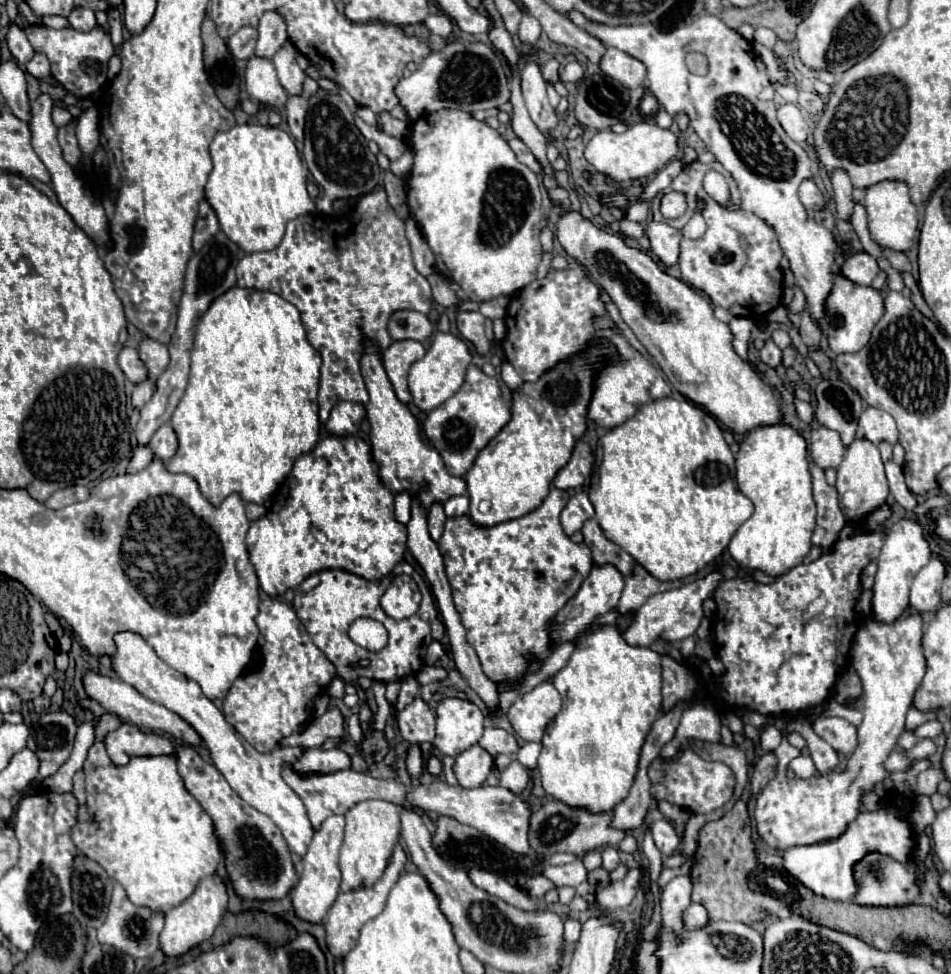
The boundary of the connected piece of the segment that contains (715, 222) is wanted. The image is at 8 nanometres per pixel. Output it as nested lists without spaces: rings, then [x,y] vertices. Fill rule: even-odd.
[[[693,161],[693,163],[685,165],[685,169],[673,179],[671,189],[673,191],[683,191],[687,195],[687,203],[689,203],[687,213],[679,219],[665,219],[659,213],[661,195],[657,195],[653,199],[653,205],[651,205],[653,219],[655,221],[665,221],[667,225],[671,225],[675,229],[681,229],[691,219],[691,215],[695,213],[697,201],[703,201],[705,207],[703,207],[701,213],[703,213],[709,229],[703,235],[703,239],[699,239],[699,241],[689,241],[689,239],[681,241],[679,267],[681,267],[683,281],[689,283],[691,287],[697,287],[699,291],[705,291],[711,297],[713,305],[725,307],[735,317],[747,317],[747,319],[763,317],[769,311],[773,311],[775,307],[781,305],[783,275],[781,275],[779,261],[781,261],[783,253],[777,247],[779,243],[777,243],[777,235],[775,235],[773,227],[769,227],[763,219],[759,219],[753,213],[741,211],[741,209],[739,211],[727,211],[725,207],[717,205],[703,191],[703,185],[701,185],[703,175],[709,169],[715,169],[715,167],[723,169],[723,165],[717,163],[717,161],[713,161],[709,165],[703,165],[699,161]]]

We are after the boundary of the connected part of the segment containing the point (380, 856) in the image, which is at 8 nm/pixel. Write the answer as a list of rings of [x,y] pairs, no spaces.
[[[361,801],[357,803],[347,815],[345,825],[345,841],[339,855],[339,869],[341,869],[341,891],[353,891],[357,887],[371,887],[383,875],[393,849],[399,843],[401,823],[399,823],[399,807],[389,801]]]

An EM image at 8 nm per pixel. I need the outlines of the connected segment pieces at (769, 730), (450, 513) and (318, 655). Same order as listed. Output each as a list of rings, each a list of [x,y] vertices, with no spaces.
[[[765,725],[761,731],[761,749],[773,751],[773,749],[777,749],[779,743],[781,743],[781,731],[771,725]]]
[[[459,495],[459,497],[451,497],[445,503],[445,515],[447,517],[459,517],[465,515],[469,511],[469,497],[467,495]]]
[[[279,599],[261,601],[257,625],[261,631],[257,645],[263,653],[263,667],[253,679],[237,679],[233,683],[223,699],[223,715],[257,751],[269,753],[279,747],[279,739],[307,722],[315,697],[335,679],[337,671],[309,639],[303,623],[287,603]]]

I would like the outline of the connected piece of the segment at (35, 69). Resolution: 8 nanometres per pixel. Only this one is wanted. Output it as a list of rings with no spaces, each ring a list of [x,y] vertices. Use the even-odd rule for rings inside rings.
[[[37,53],[37,55],[27,63],[25,69],[27,69],[29,75],[33,75],[33,77],[37,77],[37,79],[47,77],[47,75],[51,73],[51,65],[49,65],[49,61],[47,61],[47,57],[45,57],[43,53]]]

